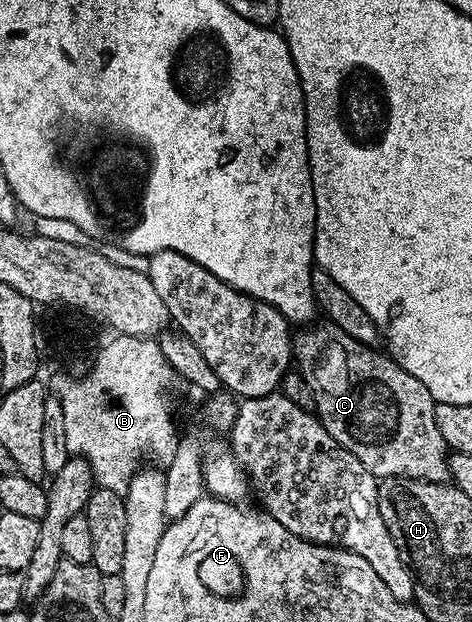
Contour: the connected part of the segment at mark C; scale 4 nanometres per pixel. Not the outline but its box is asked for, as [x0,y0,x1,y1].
[291,323,450,481]

